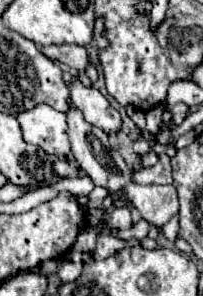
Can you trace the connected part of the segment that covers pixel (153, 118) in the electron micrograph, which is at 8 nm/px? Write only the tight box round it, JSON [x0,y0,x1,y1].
[145,108,161,134]

